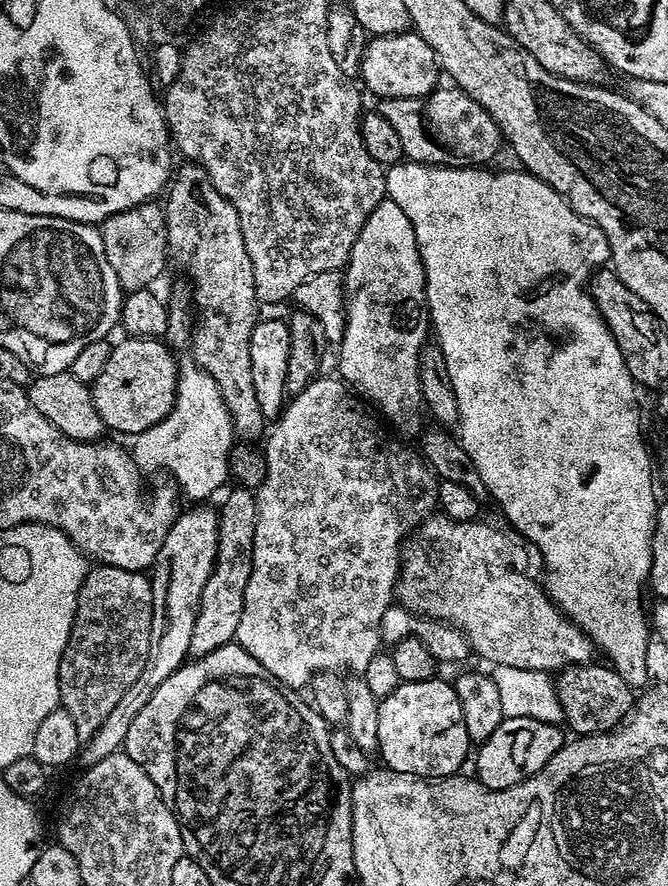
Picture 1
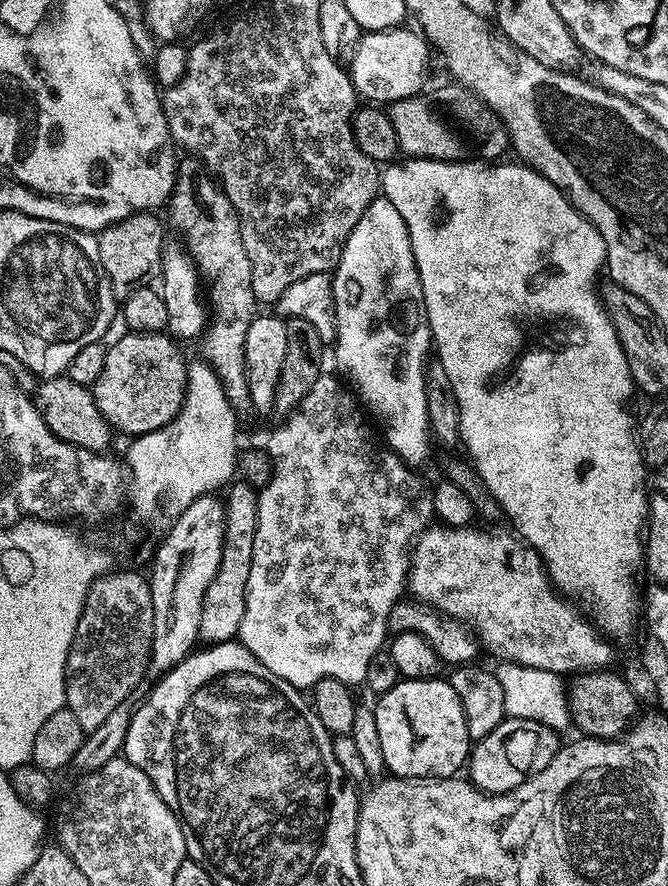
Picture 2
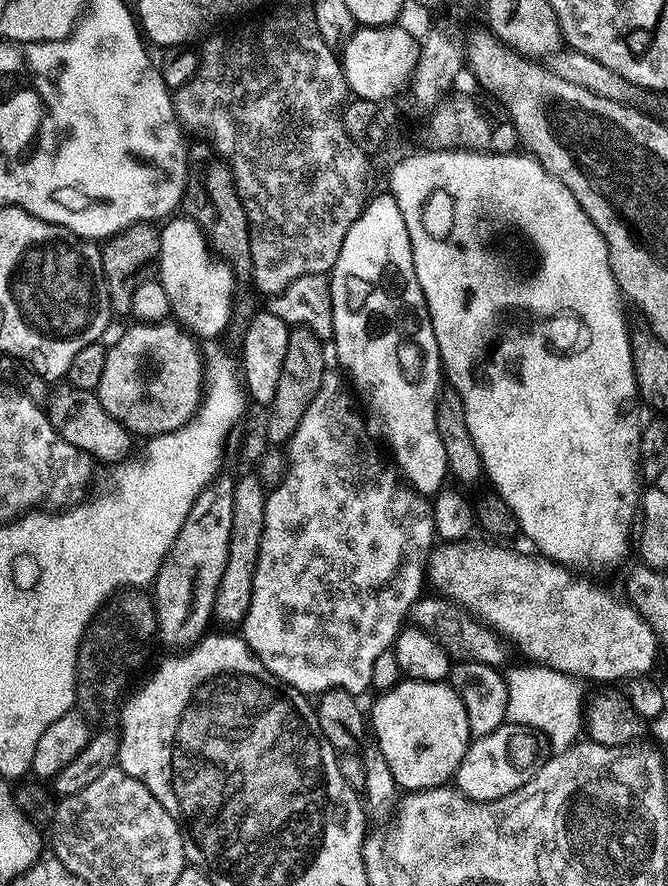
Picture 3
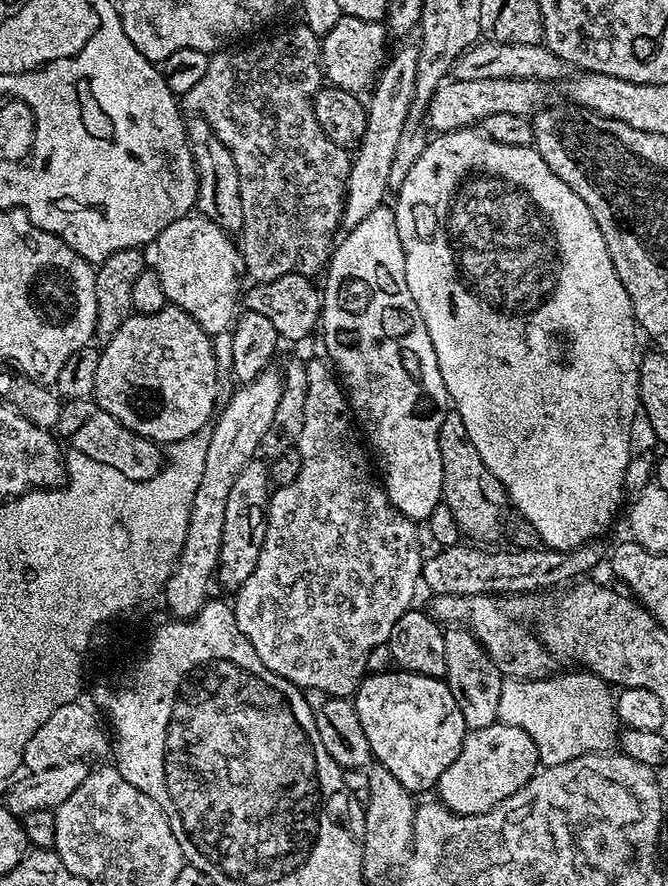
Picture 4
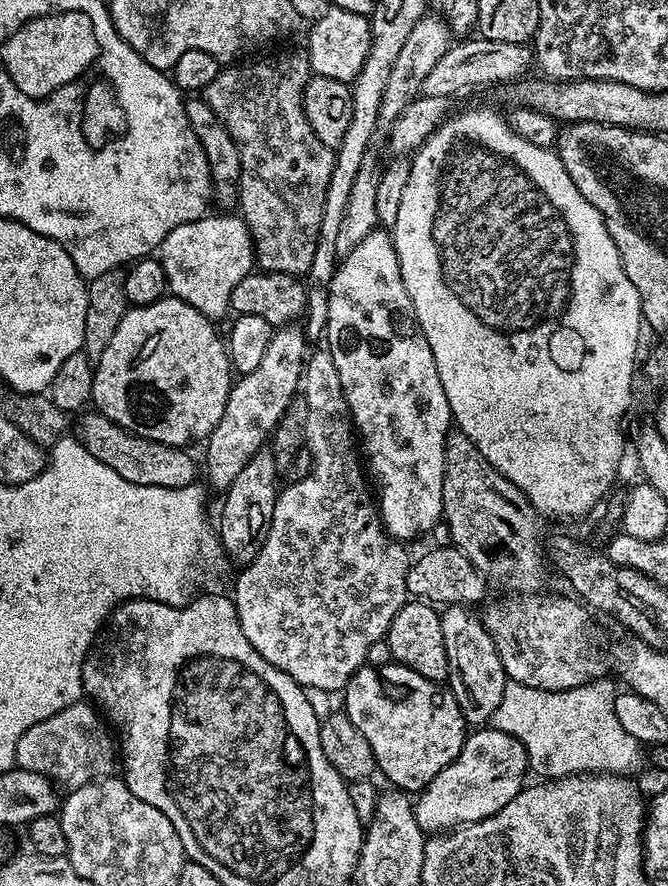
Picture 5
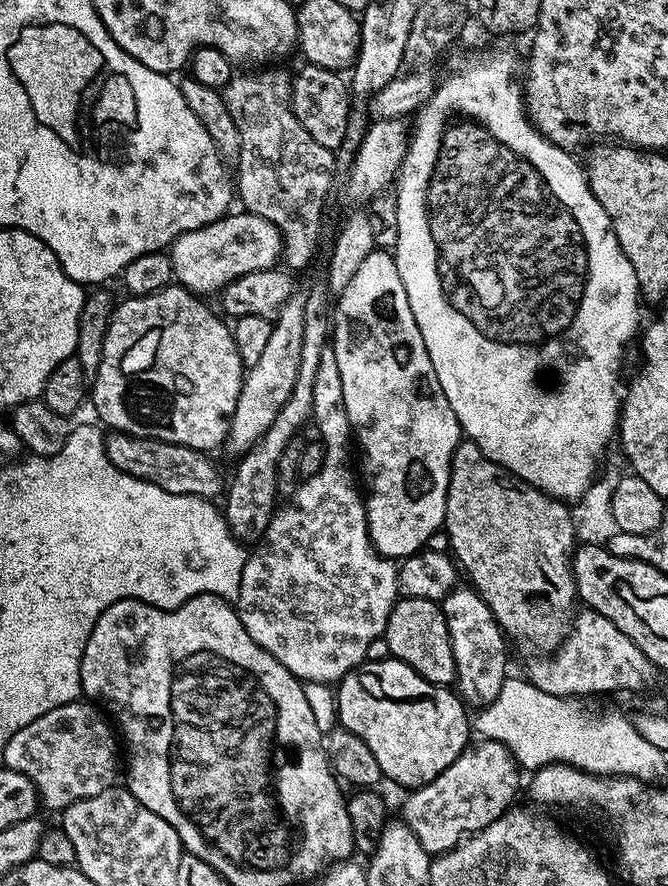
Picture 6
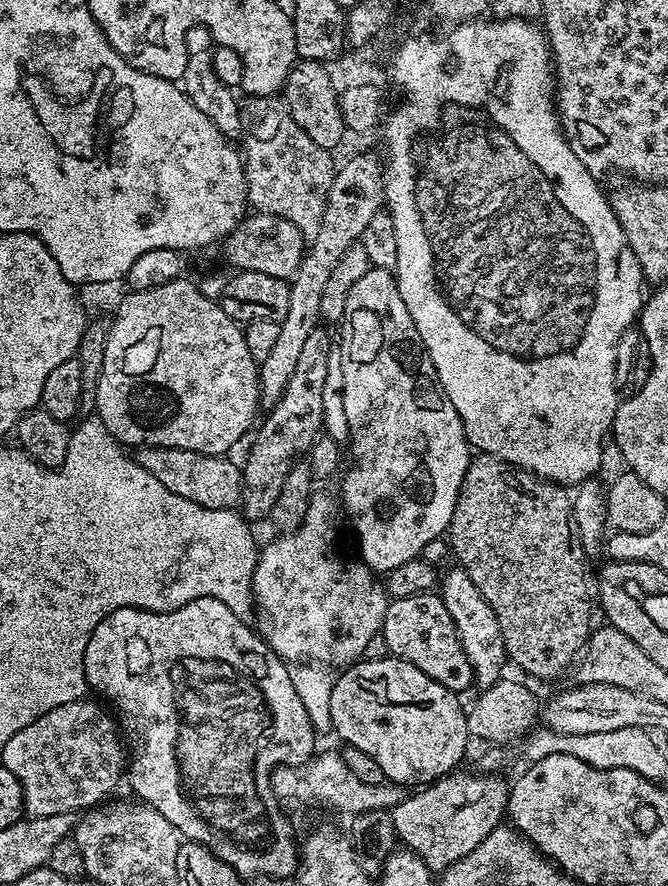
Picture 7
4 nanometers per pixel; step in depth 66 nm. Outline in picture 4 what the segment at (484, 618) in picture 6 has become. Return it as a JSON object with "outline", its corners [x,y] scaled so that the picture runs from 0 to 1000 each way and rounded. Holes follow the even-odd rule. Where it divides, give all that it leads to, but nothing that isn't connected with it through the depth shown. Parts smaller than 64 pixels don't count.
{"outline":[[[677,707],[665,714],[668,725],[668,769],[674,783],[680,783],[680,792],[686,792],[686,801],[692,801],[696,823],[705,824],[734,819],[746,814],[746,791],[751,788],[751,774],[756,764],[749,762],[746,752],[734,743],[734,738],[716,725],[710,714],[693,707]]]}

